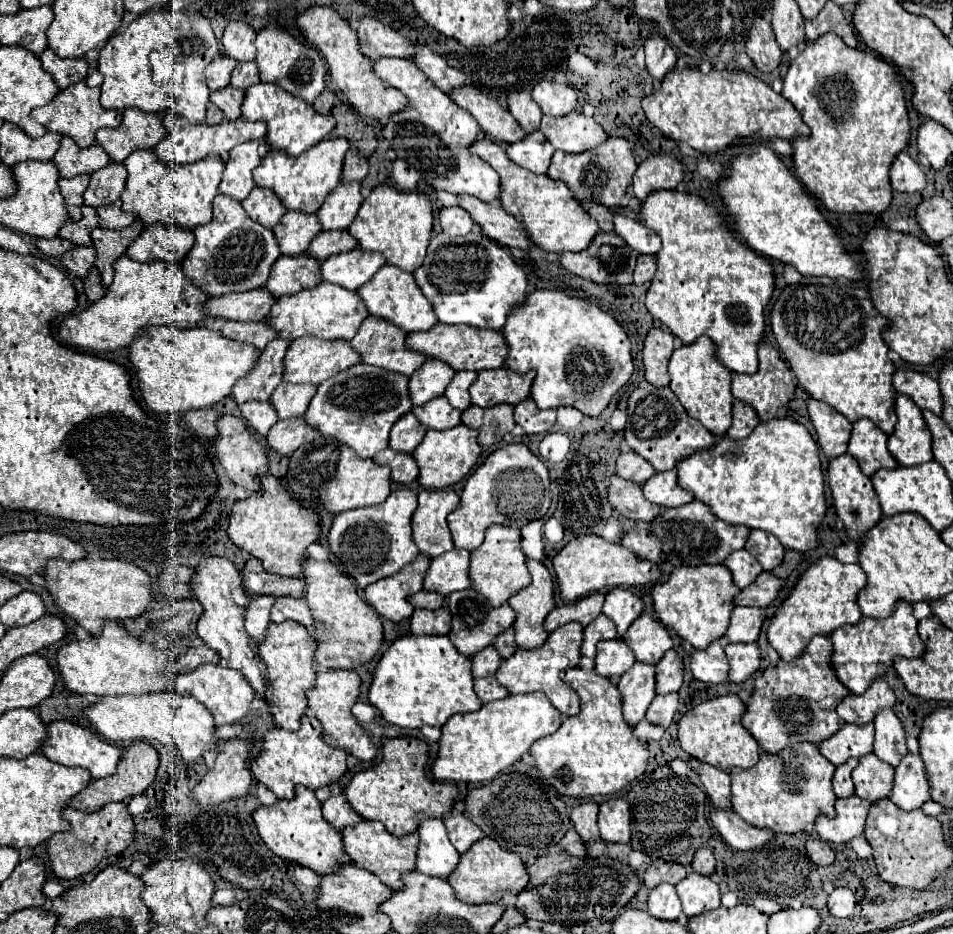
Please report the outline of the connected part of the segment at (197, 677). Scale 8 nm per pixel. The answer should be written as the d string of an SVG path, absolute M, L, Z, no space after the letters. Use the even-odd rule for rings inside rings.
M199 665L199 669L179 673L175 677L175 691L193 693L195 699L209 709L209 713L213 715L217 727L225 725L225 723L241 721L245 717L245 713L247 713L247 707L249 707L251 699L255 697L253 687L247 683L247 679L241 677L239 671L229 669L225 665Z

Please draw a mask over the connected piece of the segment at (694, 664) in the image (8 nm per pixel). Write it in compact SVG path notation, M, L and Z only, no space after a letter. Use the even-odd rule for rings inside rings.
M711 641L707 649L693 649L689 653L689 667L695 679L703 683L725 683L729 663L719 641Z

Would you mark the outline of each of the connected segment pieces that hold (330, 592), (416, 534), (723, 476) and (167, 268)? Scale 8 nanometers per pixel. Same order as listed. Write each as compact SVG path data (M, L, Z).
M305 557L301 559L301 567L305 581L303 599L313 617L317 617L317 629L309 631L317 641L315 663L327 669L355 669L371 661L377 655L383 639L381 617L359 595L353 579L331 561L315 561Z
M421 491L419 505L411 517L413 541L421 555L437 557L453 549L447 515L459 507L455 491Z
M791 417L759 423L749 437L739 441L719 437L713 449L705 449L705 453L693 453L693 457L685 457L685 461L677 465L677 483L681 485L681 489L691 491L695 499L709 505L713 515L723 519L725 523L773 533L785 549L805 553L817 547L817 527L821 525L827 511L825 477L817 443L813 441L805 425L793 421Z
M121 255L113 263L113 283L105 295L79 313L69 313L57 327L59 339L71 347L93 351L115 351L129 345L139 329L149 325L171 325L177 329L195 327L205 315L201 311L207 295L197 289L175 261L139 263Z

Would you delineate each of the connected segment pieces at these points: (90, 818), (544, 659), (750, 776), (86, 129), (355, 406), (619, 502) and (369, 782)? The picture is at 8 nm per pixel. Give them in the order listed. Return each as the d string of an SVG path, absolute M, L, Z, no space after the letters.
M109 803L93 813L83 813L83 811L65 807L61 815L65 817L65 821L69 821L71 829L65 833L55 833L45 843L51 871L59 879L75 879L93 871L105 857L121 853L133 841L135 825L131 815L125 809L125 803Z
M567 623L559 629L555 629L553 633L549 633L547 641L537 647L537 649L519 649L513 653L513 657L503 659L501 669L497 669L495 679L511 693L533 693L533 691L541 691L549 697L551 705L563 713L563 715L577 715L579 713L579 697L573 689L569 689L561 677L559 671L561 669L569 669L569 667L577 667L579 663L579 645L583 639L583 627L577 623Z
M801 743L785 749L781 755L763 753L751 769L729 771L731 775L731 805L739 817L749 825L769 829L773 833L797 833L807 829L817 813L833 817L835 793L831 789L831 775L835 765L821 757L817 745Z
M79 81L71 85L69 89L63 89L43 107L33 109L31 113L33 121L45 125L49 131L55 131L59 135L69 135L79 147L89 147L95 141L95 131L101 127L119 127L121 125L121 113L119 111L107 111L99 103L99 87L87 87L85 81Z
M359 363L321 383L303 417L323 437L335 437L359 457L373 457L387 447L391 425L409 411L411 401L405 375Z
M611 475L607 481L607 499L613 505L615 511L619 511L623 517L633 521L651 521L661 513L661 507L649 503L639 485L633 485L633 481L625 481L621 477Z
M395 737L383 739L381 743L381 761L369 769L357 771L347 785L343 785L343 795L349 805L363 817L375 819L385 825L391 835L413 833L419 821L427 817L443 817L457 797L457 787L449 783L439 783L425 777L429 747L425 741L415 737Z

